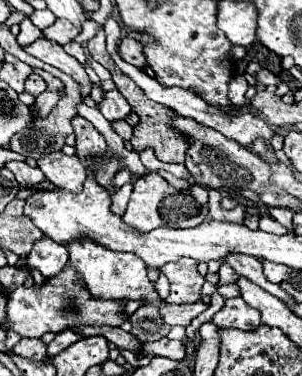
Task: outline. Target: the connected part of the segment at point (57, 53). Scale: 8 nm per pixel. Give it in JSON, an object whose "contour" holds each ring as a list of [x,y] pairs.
{"contour":[[[42,37],[42,39],[36,39],[32,45],[26,45],[24,49],[26,49],[28,53],[32,53],[34,57],[42,59],[44,63],[54,65],[56,69],[68,73],[72,79],[76,79],[76,81],[80,83],[80,87],[82,87],[82,97],[84,97],[84,99],[90,97],[92,81],[88,79],[84,67],[82,67],[74,57],[70,57],[70,55],[62,49],[62,45],[52,43],[52,41],[48,41],[48,39]]]}

